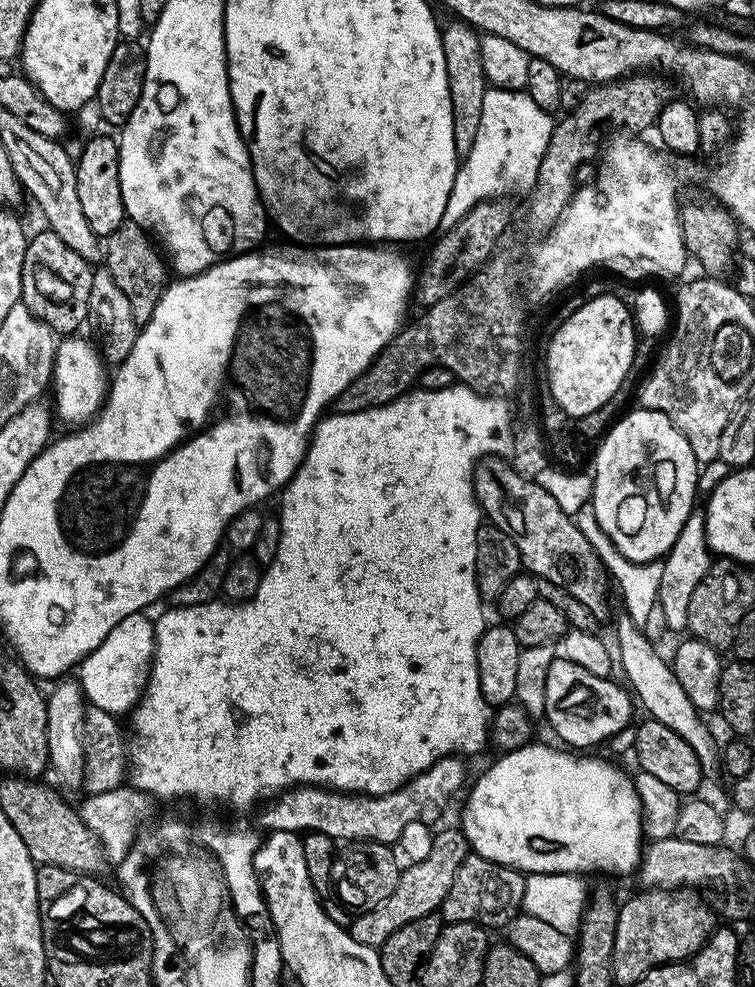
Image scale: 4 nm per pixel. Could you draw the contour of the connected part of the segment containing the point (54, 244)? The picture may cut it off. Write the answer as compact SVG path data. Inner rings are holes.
M41 230L29 239L24 251L20 299L39 320L49 324L53 332L75 333L79 329L76 327L88 319L87 302L90 301L93 271L93 265L84 260L82 254L74 254L58 234Z

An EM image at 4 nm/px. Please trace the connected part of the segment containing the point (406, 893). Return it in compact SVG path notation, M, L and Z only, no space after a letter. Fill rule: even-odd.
M459 827L444 828L432 840L428 853L421 858L417 864L412 864L403 869L400 873L398 886L394 886L394 894L386 898L373 910L373 912L361 912L355 918L356 921L350 924L350 931L353 938L362 942L362 946L371 946L380 949L394 934L394 930L402 930L406 922L414 922L423 916L433 915L443 905L446 894L454 882L454 874L458 874L458 866L470 855L468 839L464 837Z

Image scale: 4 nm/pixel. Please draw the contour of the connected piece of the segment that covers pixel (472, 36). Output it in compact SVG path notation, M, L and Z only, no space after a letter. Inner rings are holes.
M459 18L451 22L453 24L443 25L440 37L442 50L446 54L446 78L450 86L450 106L454 114L454 146L457 157L463 158L470 154L470 146L474 146L474 138L482 119L482 102L490 91L490 85L482 66L482 50L477 31Z

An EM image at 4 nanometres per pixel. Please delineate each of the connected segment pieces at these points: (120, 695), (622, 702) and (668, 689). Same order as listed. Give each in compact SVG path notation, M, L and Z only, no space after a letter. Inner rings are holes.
M144 612L122 618L95 650L80 661L78 679L87 703L98 710L106 710L117 718L131 713L140 702L148 686L148 673L152 671L152 651L156 648L156 625Z
M563 658L553 659L550 674L546 677L546 706L544 716L556 736L569 749L592 750L607 736L616 736L628 723L631 725L633 697L627 687L615 684L615 679L590 674L582 666Z
M620 614L616 620L616 644L615 651L618 653L618 664L624 667L624 676L631 695L637 701L644 703L644 708L651 719L662 722L662 726L670 726L674 734L678 734L698 754L700 767L711 770L718 764L718 744L712 741L708 728L704 725L705 717L696 709L694 702L686 698L686 690L682 690L682 684L674 674L671 663L664 660L656 653L657 645L648 639L643 627L635 625L625 614Z

